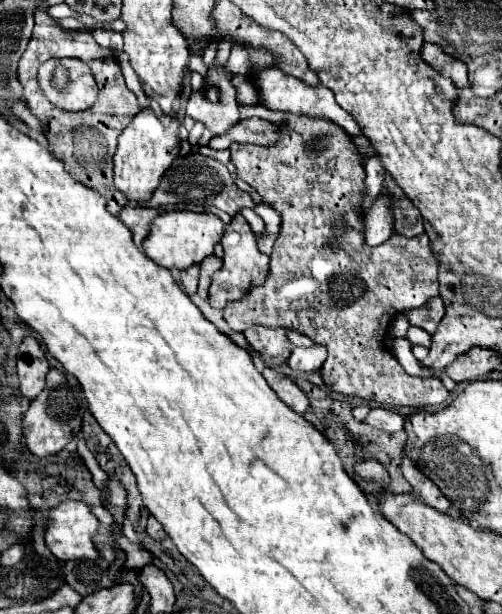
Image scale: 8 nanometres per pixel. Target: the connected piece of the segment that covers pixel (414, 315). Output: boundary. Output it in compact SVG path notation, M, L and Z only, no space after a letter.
M432 297L424 307L414 309L414 311L406 311L406 317L410 321L410 325L420 327L428 333L434 333L440 319L444 317L444 305L440 297Z

